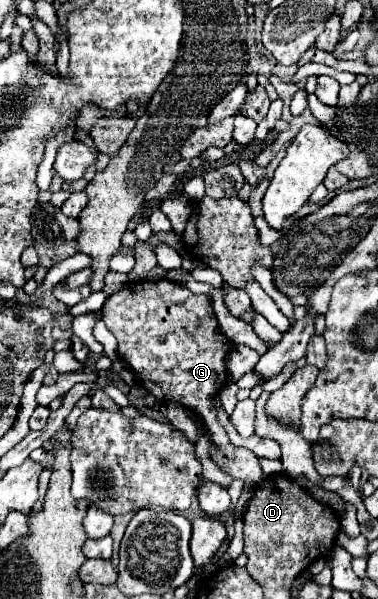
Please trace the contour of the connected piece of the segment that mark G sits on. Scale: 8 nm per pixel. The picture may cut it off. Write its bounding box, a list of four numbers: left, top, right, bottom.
[102,279,264,487]

